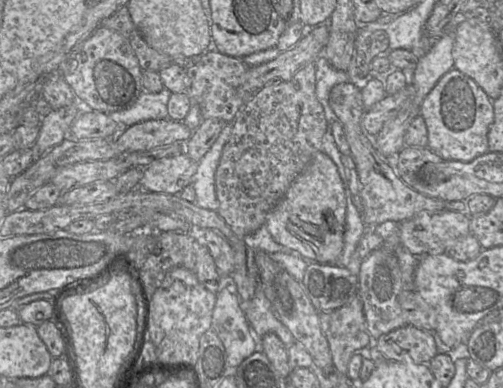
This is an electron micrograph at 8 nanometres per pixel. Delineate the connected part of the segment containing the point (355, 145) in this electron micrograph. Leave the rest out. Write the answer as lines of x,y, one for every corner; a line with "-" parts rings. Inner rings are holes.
347,81
335,85
329,94
329,105
342,124
351,150
351,155
360,180
362,198
362,219
367,229
373,229
385,222
399,224
421,211
439,212
445,209
445,201
424,195
406,185
397,174
393,164
383,157
372,145
372,136
364,131
362,117
365,108
361,89

